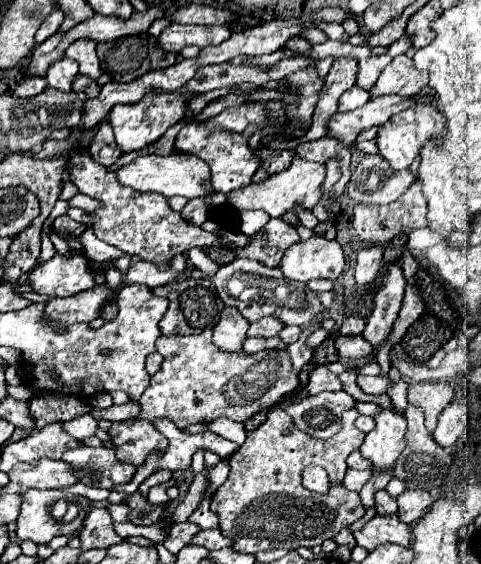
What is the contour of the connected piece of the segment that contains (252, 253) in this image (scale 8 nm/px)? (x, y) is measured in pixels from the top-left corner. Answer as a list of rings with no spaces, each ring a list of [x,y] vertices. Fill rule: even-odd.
[[[280,218],[268,220],[264,230],[266,230],[264,238],[252,238],[248,246],[236,248],[236,256],[252,258],[252,260],[258,260],[266,266],[278,266],[282,254],[292,244],[296,244],[300,238],[298,238],[296,230]]]

